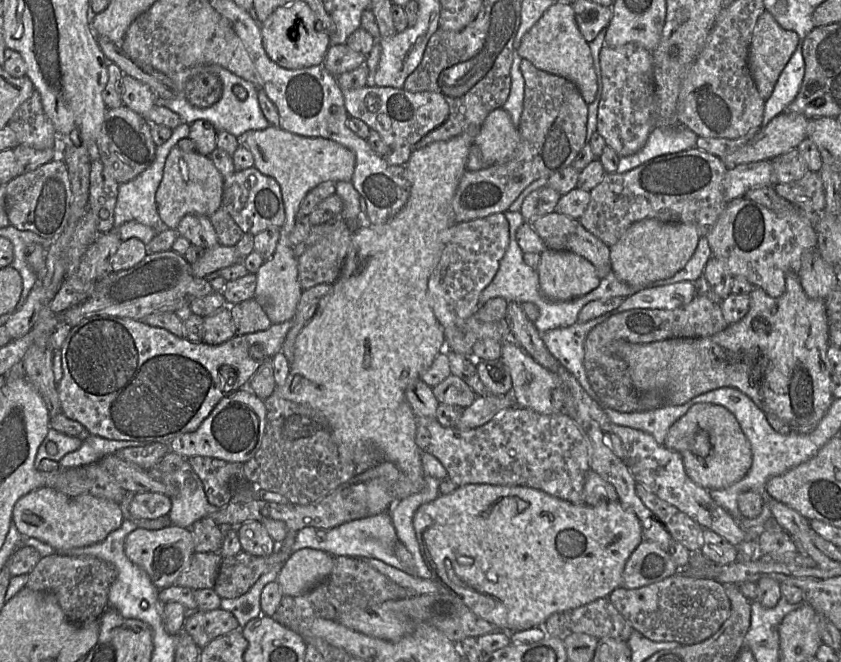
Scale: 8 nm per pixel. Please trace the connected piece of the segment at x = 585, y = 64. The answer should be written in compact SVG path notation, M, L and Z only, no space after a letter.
M556 1L522 38L516 54L529 60L538 69L572 81L587 104L597 96L598 84L589 43L581 34L572 4Z

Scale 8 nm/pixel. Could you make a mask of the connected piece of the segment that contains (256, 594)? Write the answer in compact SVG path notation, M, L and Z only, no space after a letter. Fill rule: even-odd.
M277 564L267 573L264 573L255 584L242 596L228 599L221 598L220 608L231 612L238 620L238 630L253 618L258 618L262 614L260 597L263 588L270 582L277 581L284 564Z

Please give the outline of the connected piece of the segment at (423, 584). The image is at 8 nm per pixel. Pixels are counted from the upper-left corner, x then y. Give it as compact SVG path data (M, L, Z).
M367 557L355 558L363 560L383 575L387 576L397 585L405 588L413 594L436 594L441 590L441 585L433 579L423 579L417 576L410 575L378 559Z

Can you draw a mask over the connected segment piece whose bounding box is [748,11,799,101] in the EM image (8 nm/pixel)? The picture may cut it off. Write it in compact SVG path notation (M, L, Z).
M765 11L757 20L749 48L748 66L761 98L766 101L773 93L776 82L798 46L798 35L785 30L775 17Z

